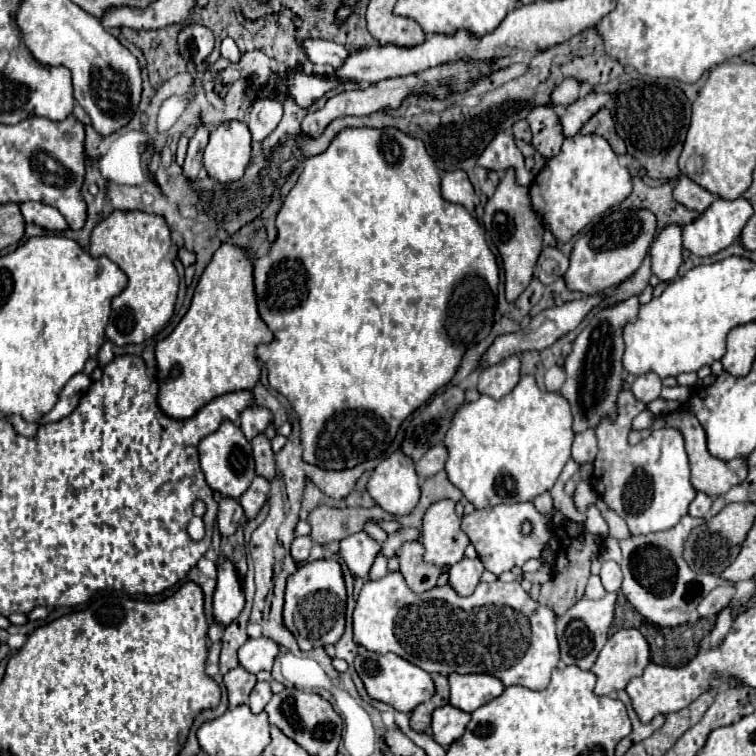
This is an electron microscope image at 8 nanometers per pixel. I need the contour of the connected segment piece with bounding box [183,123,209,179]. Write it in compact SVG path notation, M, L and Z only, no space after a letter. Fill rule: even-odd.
M201 123L201 125L197 125L193 137L189 139L187 157L185 157L185 165L183 165L183 171L189 179L195 179L197 173L201 171L201 159L203 159L203 149L207 145L207 137L209 137L209 129Z

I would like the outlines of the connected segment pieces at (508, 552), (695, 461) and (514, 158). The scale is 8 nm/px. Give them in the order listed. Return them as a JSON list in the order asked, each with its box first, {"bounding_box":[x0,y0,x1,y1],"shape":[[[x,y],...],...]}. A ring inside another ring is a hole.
[{"bounding_box":[463,501,551,575],"shape":[[[517,501],[509,505],[495,505],[489,509],[473,511],[471,515],[463,517],[463,531],[471,539],[479,559],[483,561],[485,569],[501,575],[503,571],[511,571],[513,567],[523,567],[523,563],[531,557],[539,557],[541,549],[551,539],[551,523],[545,515],[541,515],[531,501]],[[523,521],[529,521],[533,531],[529,535],[521,533]]]},{"bounding_box":[649,411,747,497],"shape":[[[673,411],[673,413],[659,415],[649,429],[655,431],[655,429],[661,429],[661,427],[673,427],[673,429],[681,431],[681,435],[685,439],[685,449],[687,449],[687,455],[689,455],[689,465],[691,465],[691,483],[697,491],[703,491],[709,497],[719,497],[719,495],[727,493],[733,485],[739,485],[747,477],[747,465],[745,465],[743,459],[739,459],[739,461],[737,459],[735,461],[721,461],[721,459],[713,457],[707,451],[705,431],[689,411]]]},{"bounding_box":[477,131,533,185],"shape":[[[505,131],[497,133],[491,139],[491,143],[485,147],[481,157],[477,159],[477,165],[485,167],[485,169],[493,169],[493,171],[515,167],[519,185],[531,185],[531,181],[533,181],[533,173],[527,171],[525,165],[523,165],[521,151],[517,149],[513,137]]]}]

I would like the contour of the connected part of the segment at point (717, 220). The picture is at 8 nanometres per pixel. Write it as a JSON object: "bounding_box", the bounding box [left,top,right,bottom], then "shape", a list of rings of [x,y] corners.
{"bounding_box":[683,197,753,257],"shape":[[[717,197],[709,209],[705,209],[697,219],[693,219],[691,223],[687,223],[683,227],[683,247],[687,251],[691,251],[697,257],[711,257],[715,253],[719,253],[721,249],[729,247],[741,233],[743,225],[747,223],[747,219],[753,215],[753,207],[749,201],[745,201],[743,197],[739,199],[721,199]]]}

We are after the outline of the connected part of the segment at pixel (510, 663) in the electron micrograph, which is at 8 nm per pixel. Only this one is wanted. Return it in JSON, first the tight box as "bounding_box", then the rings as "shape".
{"bounding_box":[353,571,559,689],"shape":[[[399,571],[387,573],[381,579],[367,581],[357,597],[353,611],[353,635],[355,643],[373,653],[395,653],[409,663],[425,669],[427,673],[487,673],[503,681],[503,685],[523,685],[527,689],[545,689],[549,675],[559,663],[559,643],[555,635],[555,613],[549,607],[531,601],[521,583],[479,583],[473,595],[461,597],[447,583],[427,589],[425,593],[413,593]]]}

